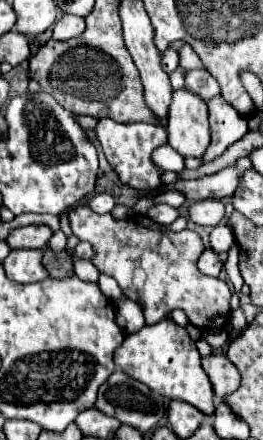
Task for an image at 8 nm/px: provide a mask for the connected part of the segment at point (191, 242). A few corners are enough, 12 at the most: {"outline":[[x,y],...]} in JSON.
{"outline":[[71,211],[93,265],[145,323],[183,309],[225,329],[231,291],[197,269],[197,231]]}

